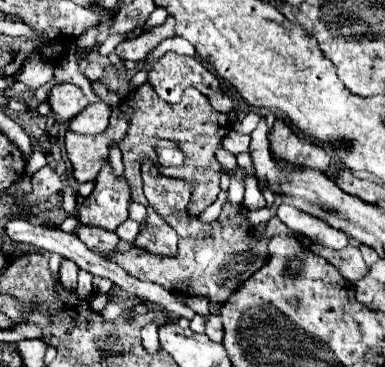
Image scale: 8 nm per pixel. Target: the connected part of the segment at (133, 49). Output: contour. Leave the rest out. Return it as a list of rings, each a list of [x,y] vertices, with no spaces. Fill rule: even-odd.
[[[168,18],[166,24],[158,26],[158,28],[152,28],[150,32],[146,34],[140,34],[136,38],[130,38],[130,40],[122,40],[118,46],[116,46],[116,54],[120,60],[142,60],[150,50],[154,50],[164,38],[170,38],[174,36],[176,30],[174,30],[174,20]]]

